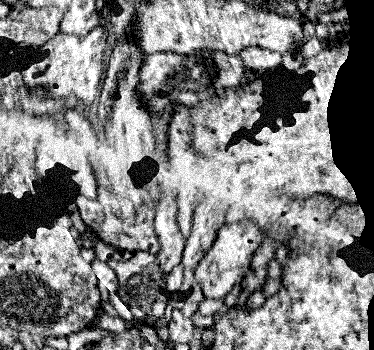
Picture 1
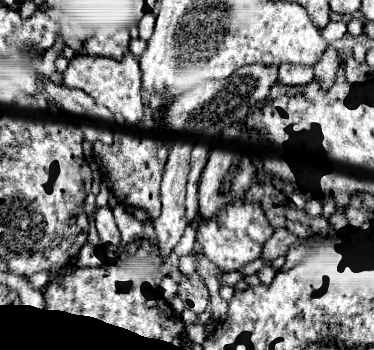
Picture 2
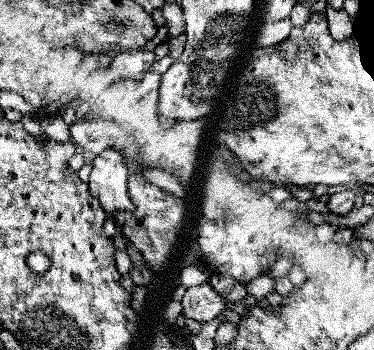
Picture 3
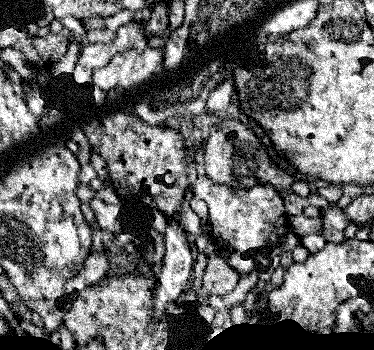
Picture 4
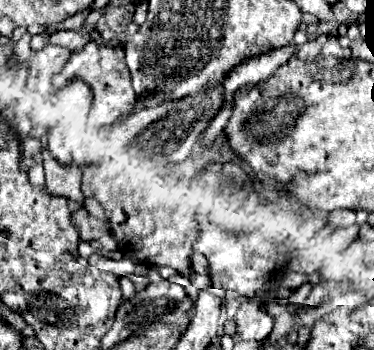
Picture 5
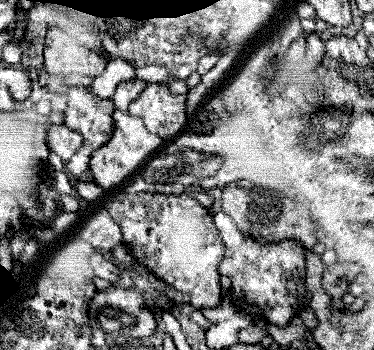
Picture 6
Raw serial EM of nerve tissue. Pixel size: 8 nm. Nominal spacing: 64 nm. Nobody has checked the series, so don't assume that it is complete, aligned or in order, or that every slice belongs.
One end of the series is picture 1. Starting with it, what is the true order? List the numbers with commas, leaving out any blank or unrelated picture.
1, 2, 3, 4, 5, 6

